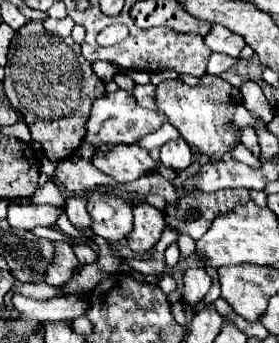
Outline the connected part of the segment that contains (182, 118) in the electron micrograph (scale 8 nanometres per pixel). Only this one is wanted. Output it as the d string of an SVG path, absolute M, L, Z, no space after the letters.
M203 75L199 85L189 87L183 81L163 81L157 85L157 95L155 95L159 111L163 111L169 119L171 125L177 127L177 131L185 137L189 147L213 161L225 161L231 151L237 147L241 139L241 127L235 127L231 123L231 117L235 113L235 107L241 103L241 93L237 87L229 85L221 77L215 75Z

